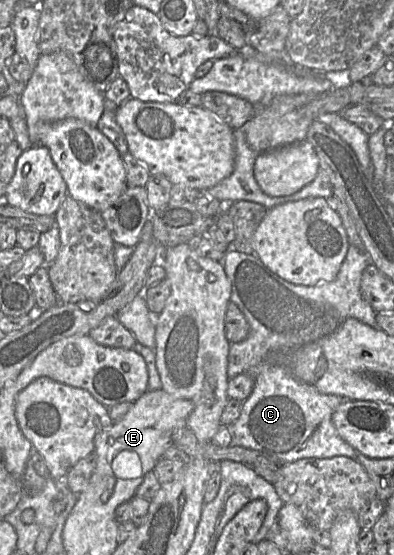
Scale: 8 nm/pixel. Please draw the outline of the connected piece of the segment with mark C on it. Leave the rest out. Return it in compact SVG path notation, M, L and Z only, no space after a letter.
M230 243L225 253L224 269L232 285L231 302L245 315L250 331L241 342L230 343L227 360L227 375L233 378L249 374L254 379L251 394L243 401L239 417L231 426L231 446L258 450L269 455L273 461L295 462L303 458L325 459L335 456L356 458L358 452L338 434L332 414L344 400L334 394L323 394L298 379L289 368L289 354L296 347L316 341L336 331L348 318L355 318L364 324L376 327L377 312L363 298L361 277L370 263L365 250L350 244L347 255L333 281L321 282L314 286L296 285L271 271L256 254L235 250Z

